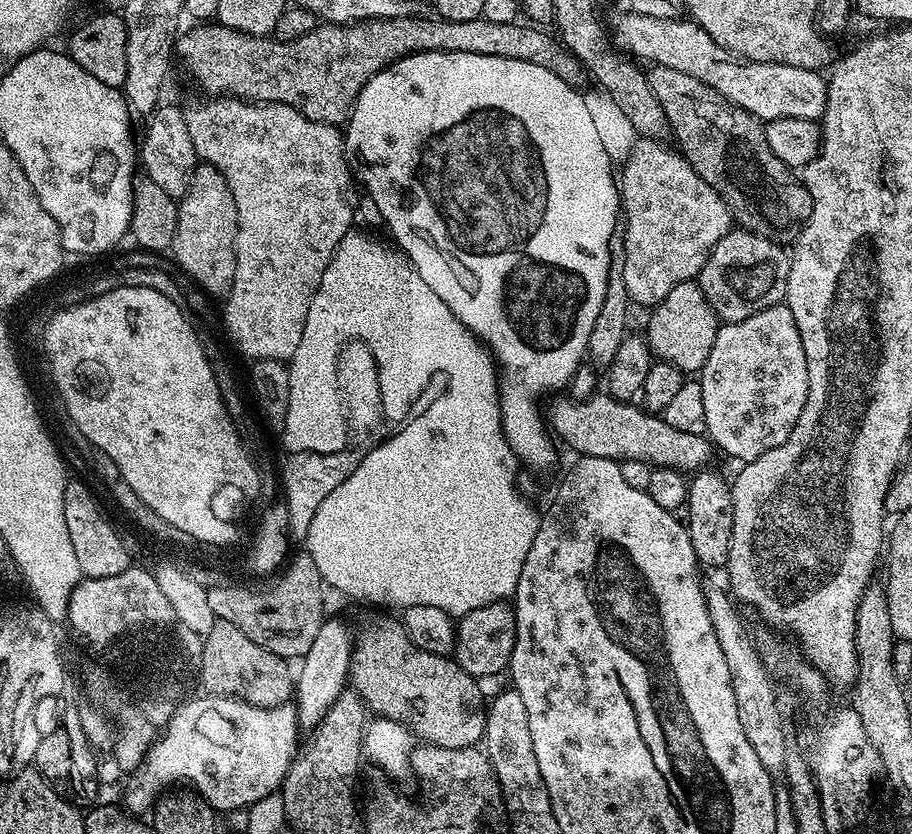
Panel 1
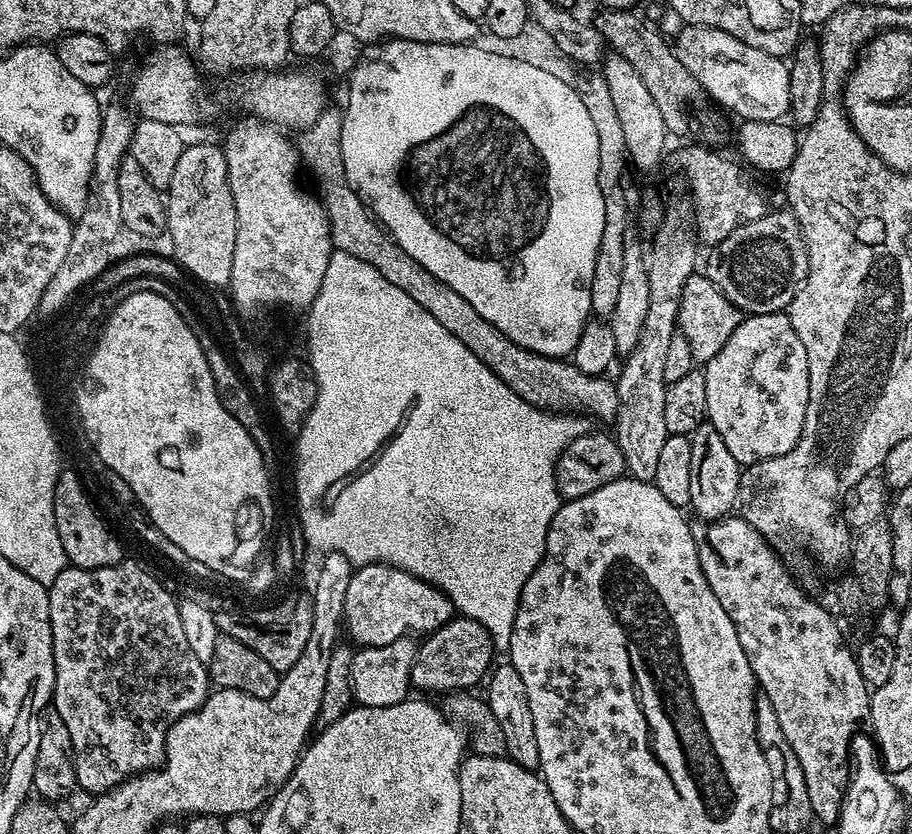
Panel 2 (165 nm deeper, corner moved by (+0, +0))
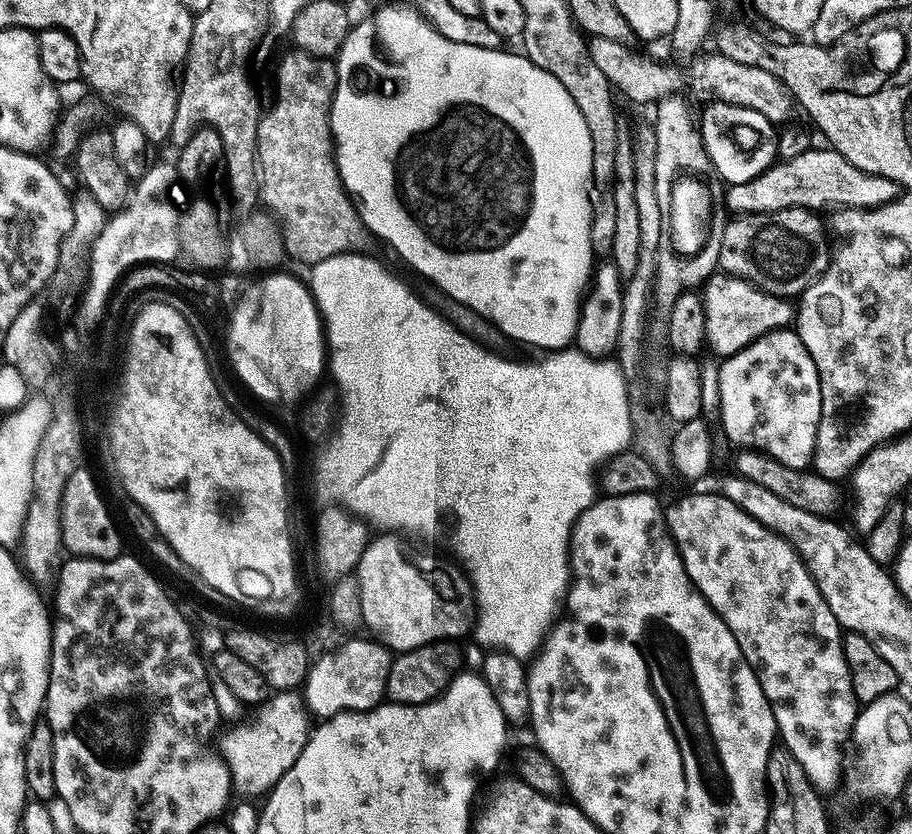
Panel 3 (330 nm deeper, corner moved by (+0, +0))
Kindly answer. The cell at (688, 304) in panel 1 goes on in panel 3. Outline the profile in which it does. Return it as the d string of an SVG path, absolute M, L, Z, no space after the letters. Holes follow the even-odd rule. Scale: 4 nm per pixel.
M715 271L702 285L702 299L706 312L706 344L720 358L733 356L750 342L762 338L768 332L788 328L794 320L794 304L791 299L766 294L737 276Z

